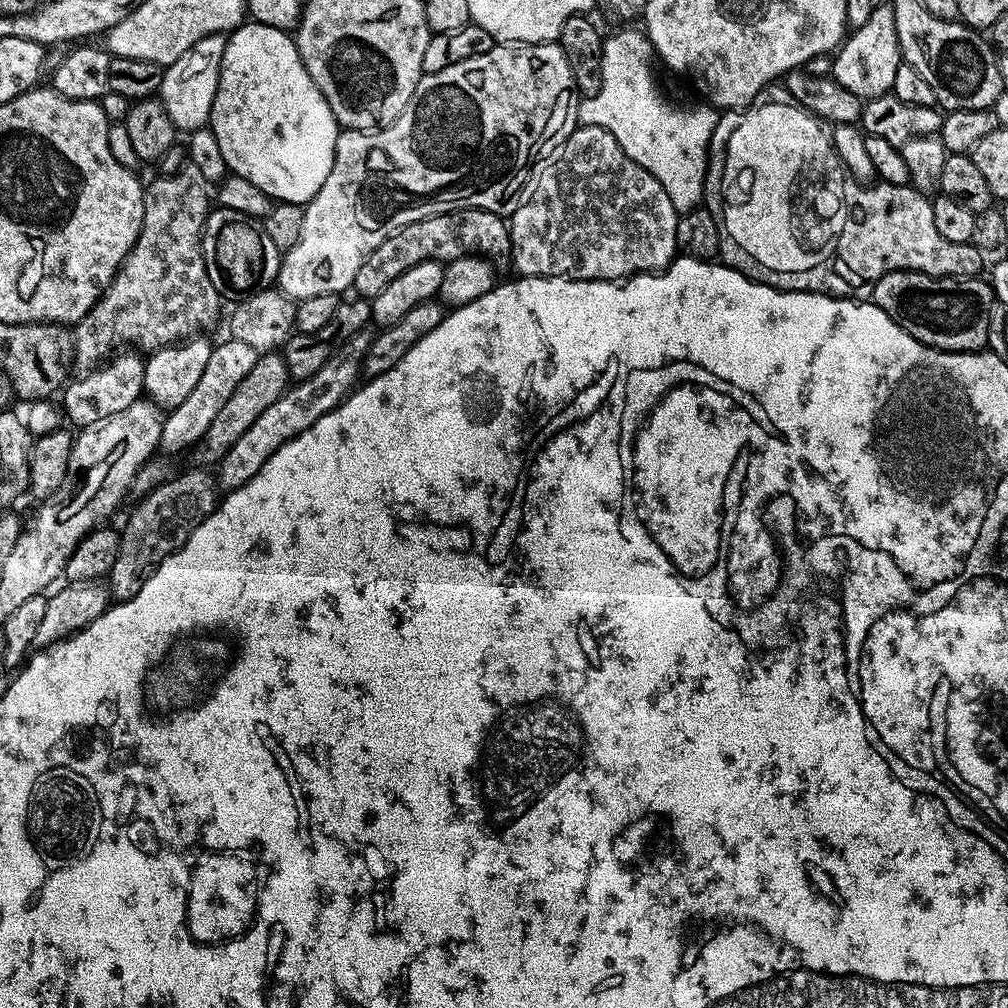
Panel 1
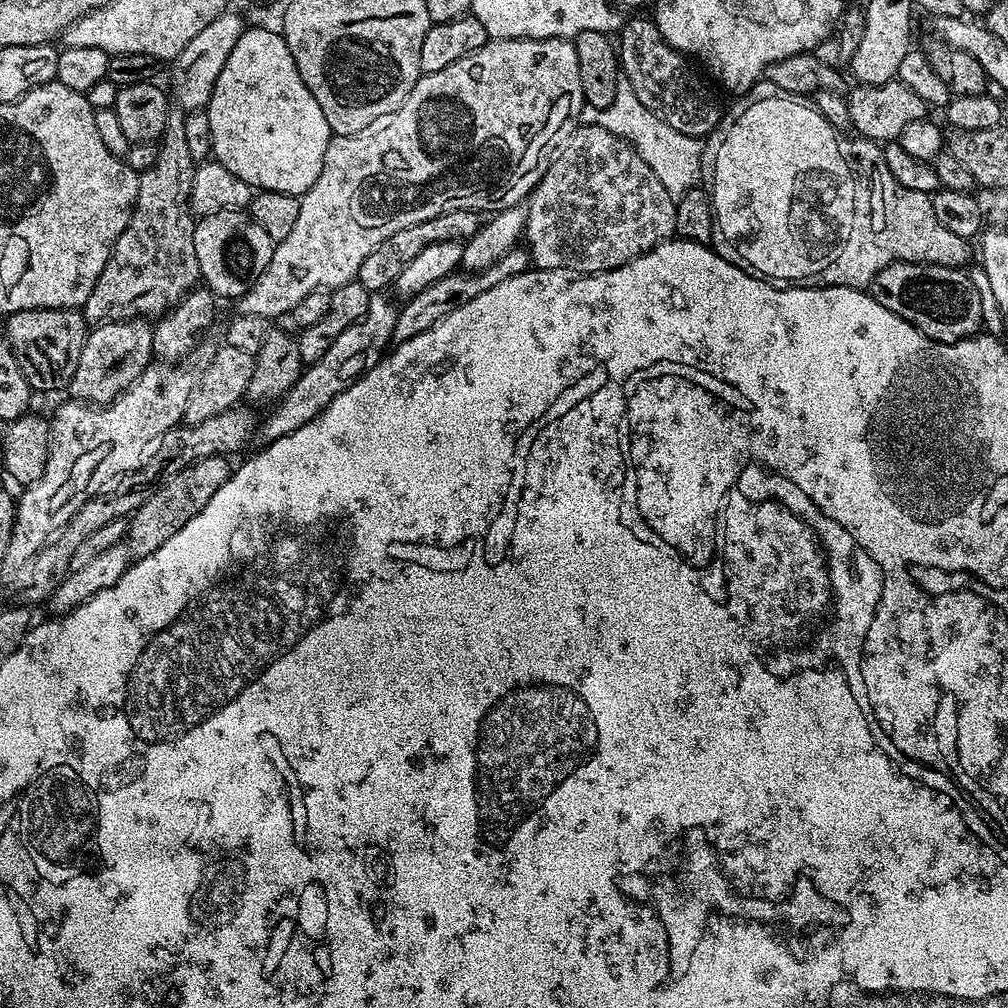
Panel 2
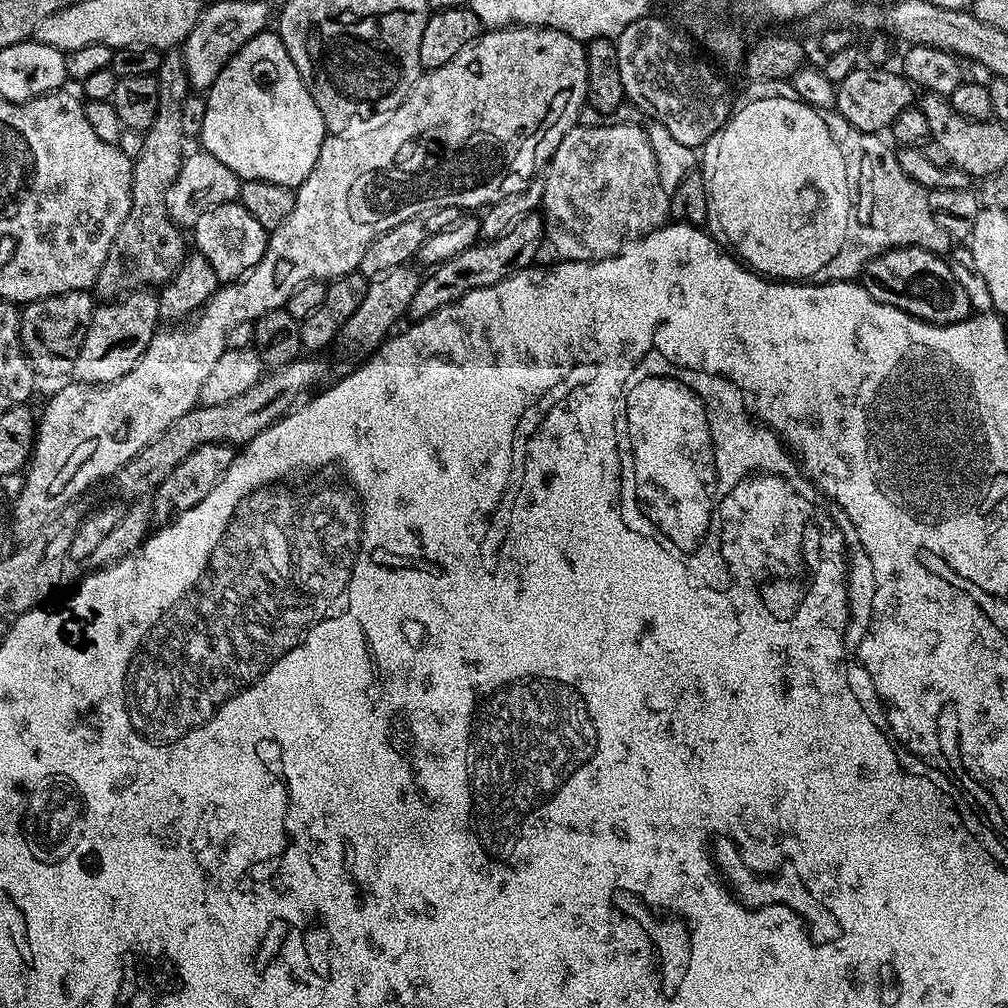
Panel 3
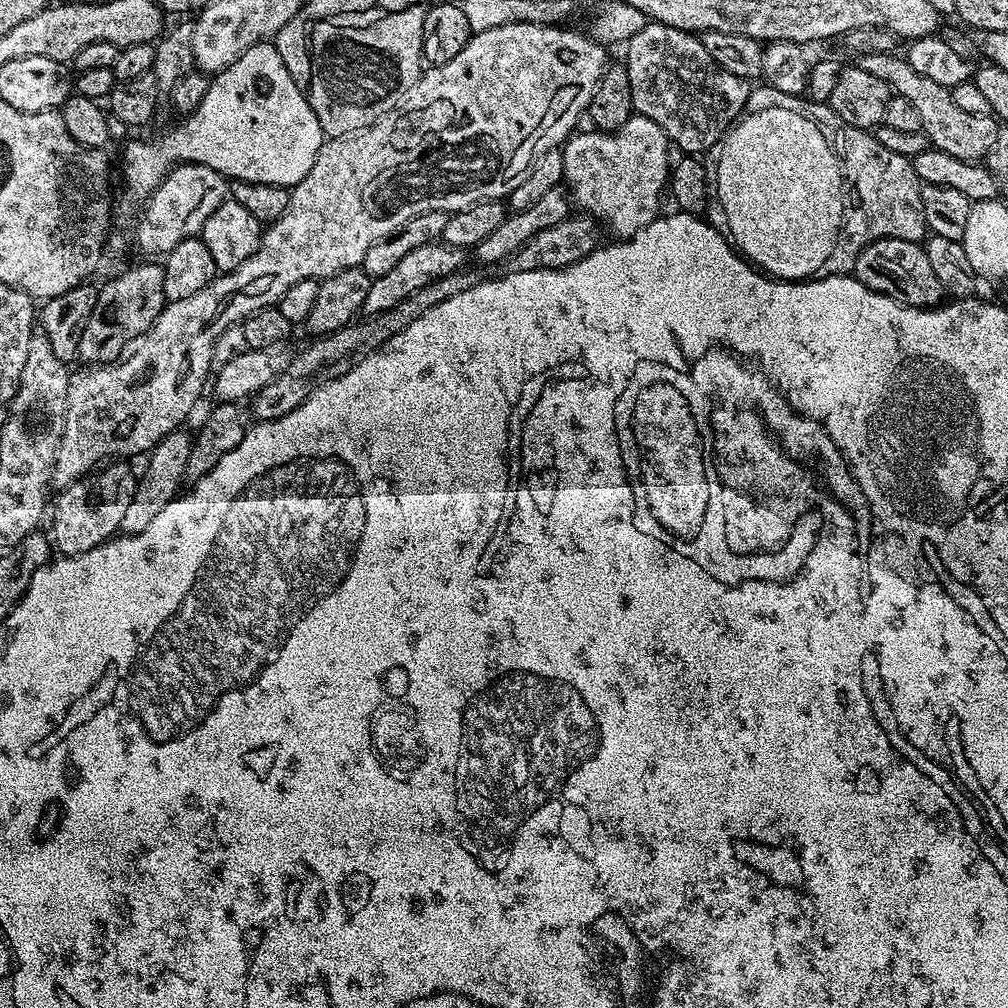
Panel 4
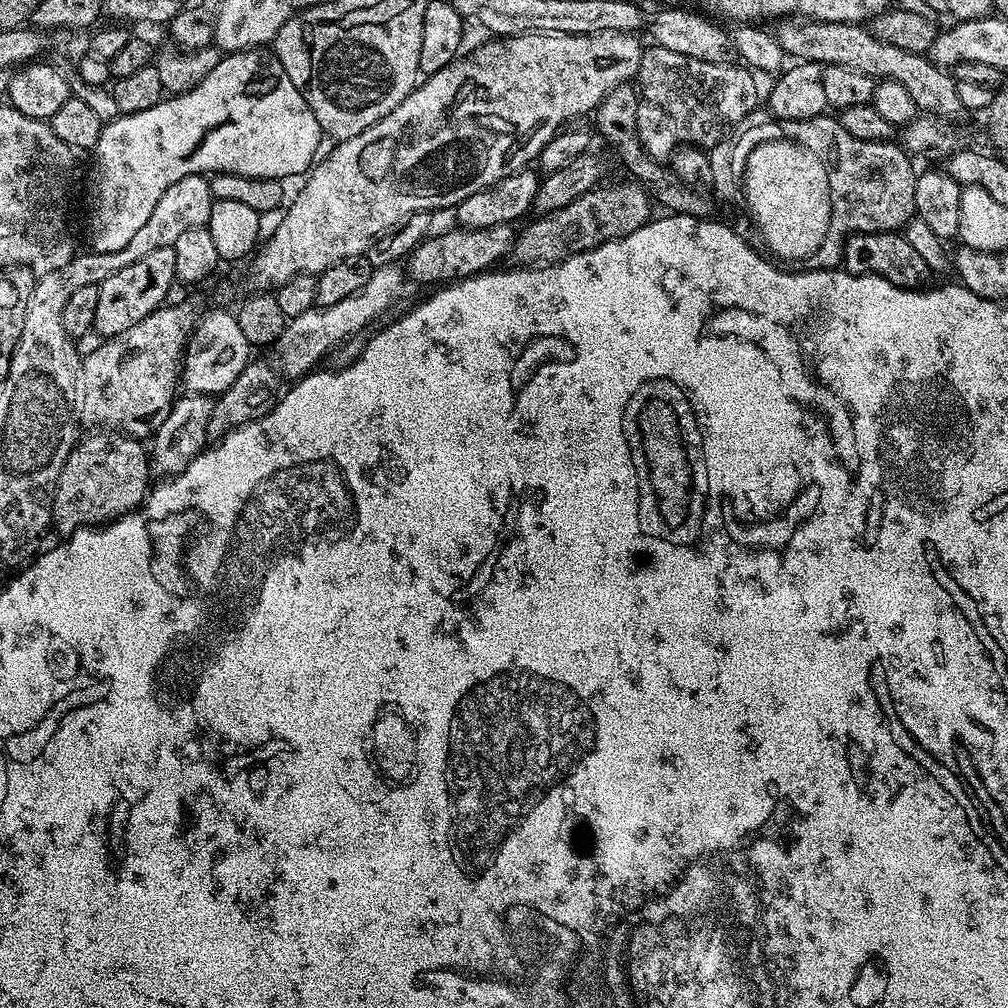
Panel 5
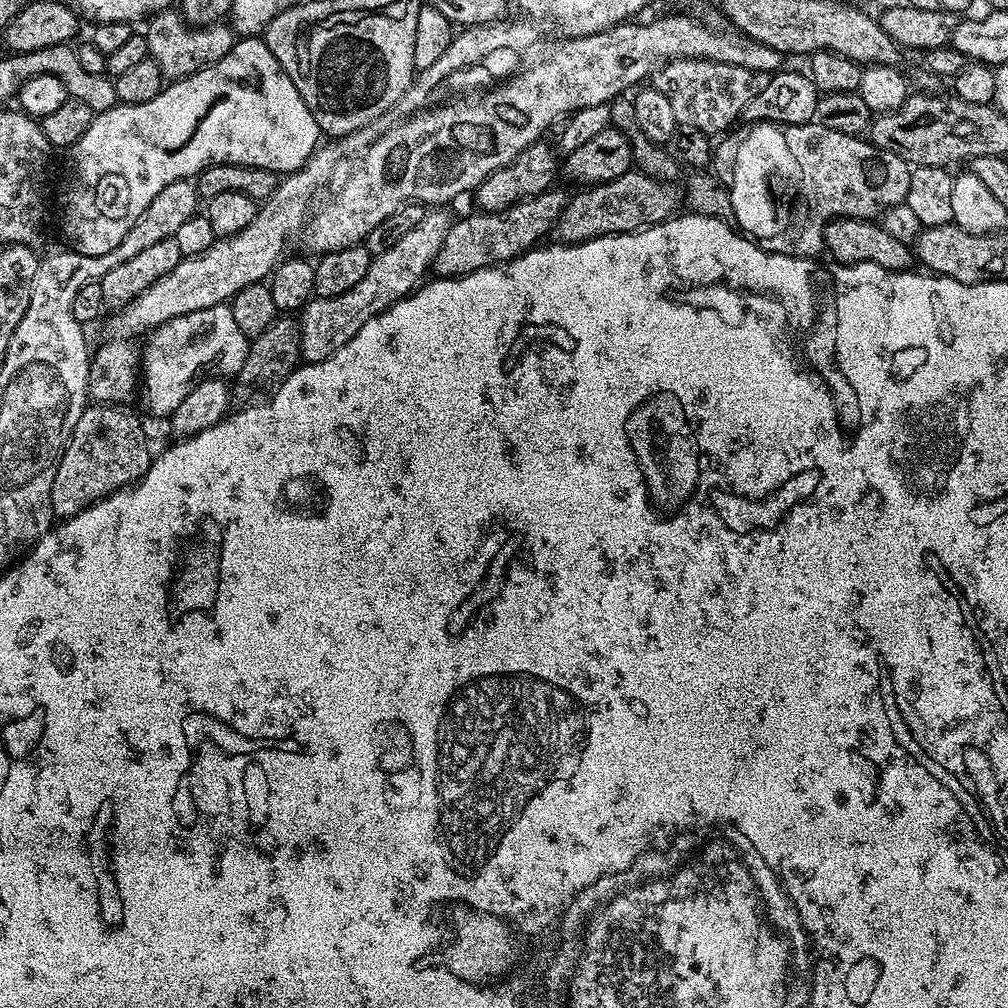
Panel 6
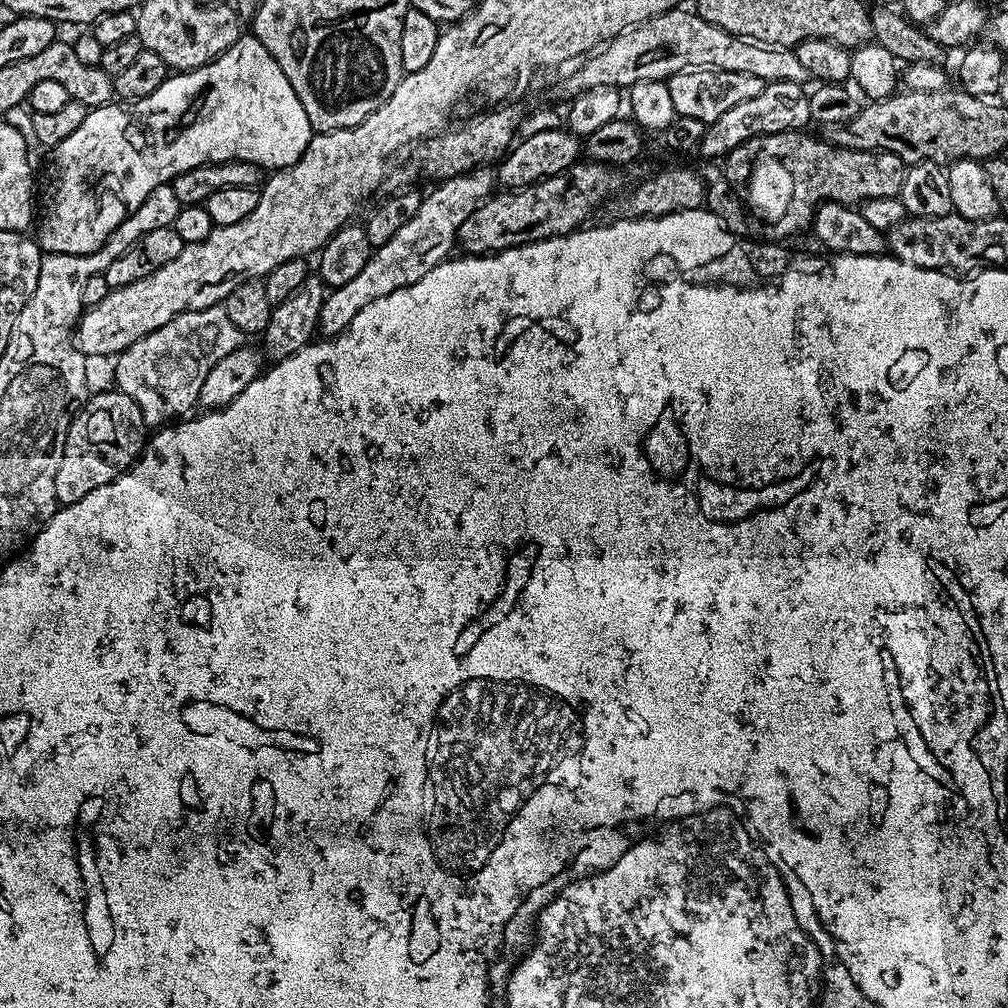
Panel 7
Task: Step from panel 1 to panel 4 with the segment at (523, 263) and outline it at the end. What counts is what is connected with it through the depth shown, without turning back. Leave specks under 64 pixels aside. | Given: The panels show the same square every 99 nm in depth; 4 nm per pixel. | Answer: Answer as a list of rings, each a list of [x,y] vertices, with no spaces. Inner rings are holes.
[[[634,114],[616,132],[587,131],[577,131],[569,136],[562,145],[564,153],[563,183],[570,193],[571,203],[575,207],[577,204],[580,207],[577,209],[581,213],[591,216],[603,227],[605,224],[616,235],[613,237],[627,238],[638,234],[646,226],[650,226],[650,222],[657,220],[662,212],[660,195],[665,195],[670,175],[669,138],[662,130],[662,126],[658,126],[658,122],[639,114]]]

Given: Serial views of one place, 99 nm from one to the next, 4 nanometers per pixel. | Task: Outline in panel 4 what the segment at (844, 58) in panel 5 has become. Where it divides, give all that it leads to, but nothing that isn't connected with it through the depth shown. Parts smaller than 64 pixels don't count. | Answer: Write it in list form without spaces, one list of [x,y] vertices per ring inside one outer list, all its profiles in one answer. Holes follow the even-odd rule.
[[[892,52],[882,54],[866,54],[859,57],[858,66],[866,70],[866,74],[874,74],[874,78],[882,78],[892,87],[895,95],[906,98],[913,103],[922,117],[920,131],[924,133],[929,145],[946,154],[954,154],[954,158],[980,162],[987,157],[990,146],[994,146],[994,138],[999,128],[997,117],[989,114],[966,114],[966,110],[958,110],[952,97],[952,90],[946,86],[938,86],[930,78],[918,74],[914,66],[903,55],[896,56]]]

